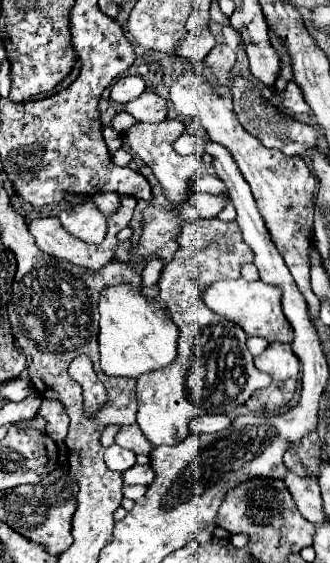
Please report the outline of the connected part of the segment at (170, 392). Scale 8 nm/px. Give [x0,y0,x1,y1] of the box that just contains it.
[137,219,271,445]

